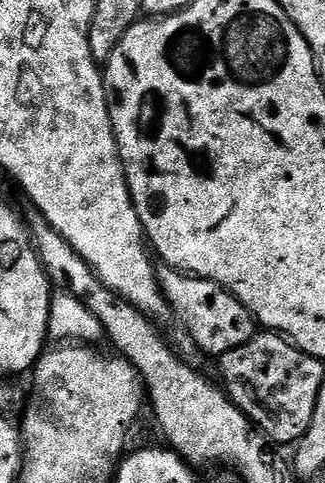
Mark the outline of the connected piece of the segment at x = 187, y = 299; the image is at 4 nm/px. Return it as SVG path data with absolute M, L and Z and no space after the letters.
M165 264L157 267L158 283L168 300L171 311L186 325L185 333L193 340L195 347L206 354L220 356L224 352L232 352L232 348L240 348L240 344L248 344L256 333L254 317L222 286L203 278L196 278L181 270L173 270Z

